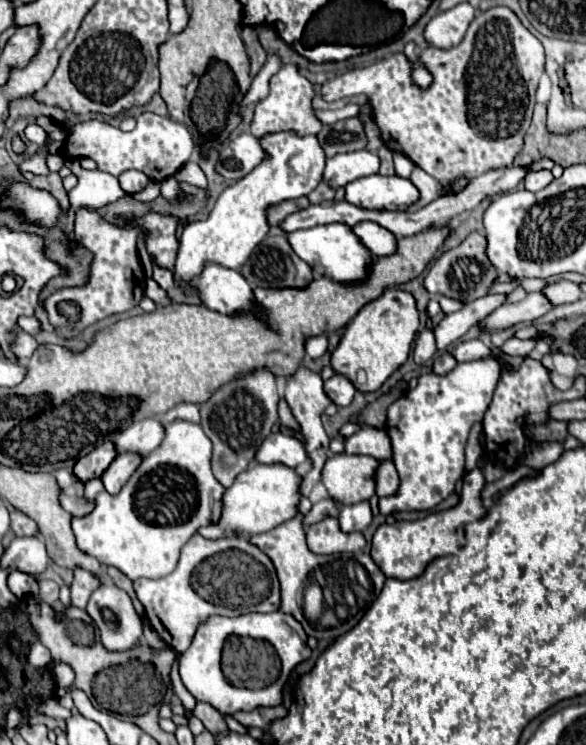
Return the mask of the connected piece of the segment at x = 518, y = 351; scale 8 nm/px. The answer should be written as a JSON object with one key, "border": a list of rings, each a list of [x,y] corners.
{"border":[[[512,337],[510,341],[504,343],[502,351],[508,353],[508,355],[522,355],[524,357],[524,355],[528,355],[534,349],[536,341],[538,339],[518,339],[518,337]]]}

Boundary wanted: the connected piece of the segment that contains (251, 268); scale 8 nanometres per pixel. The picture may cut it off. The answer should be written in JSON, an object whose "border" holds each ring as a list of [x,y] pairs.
{"border":[[[268,235],[252,251],[250,259],[242,267],[242,275],[252,287],[262,287],[262,289],[286,289],[286,287],[306,289],[314,281],[314,271],[296,253],[294,255],[292,253],[294,251],[292,251],[286,235]]]}

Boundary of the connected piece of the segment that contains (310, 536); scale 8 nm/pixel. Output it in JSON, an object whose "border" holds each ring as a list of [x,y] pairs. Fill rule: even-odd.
{"border":[[[330,517],[306,529],[306,543],[308,549],[316,555],[332,555],[332,553],[356,553],[366,545],[366,539],[362,533],[342,533],[338,521]]]}

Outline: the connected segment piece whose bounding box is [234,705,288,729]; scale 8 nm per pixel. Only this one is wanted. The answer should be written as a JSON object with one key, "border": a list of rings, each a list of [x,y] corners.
{"border":[[[276,705],[276,707],[258,707],[254,711],[238,711],[234,713],[234,719],[238,719],[244,727],[260,727],[266,729],[270,721],[280,719],[282,715],[286,715],[286,707],[284,705]]]}

